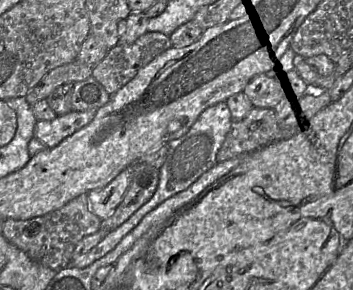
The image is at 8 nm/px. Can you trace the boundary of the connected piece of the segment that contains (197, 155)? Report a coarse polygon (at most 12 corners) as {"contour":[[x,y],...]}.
{"contour":[[225,102],[205,109],[167,143],[151,199],[70,266],[115,248],[146,214],[217,163],[232,118]]}

